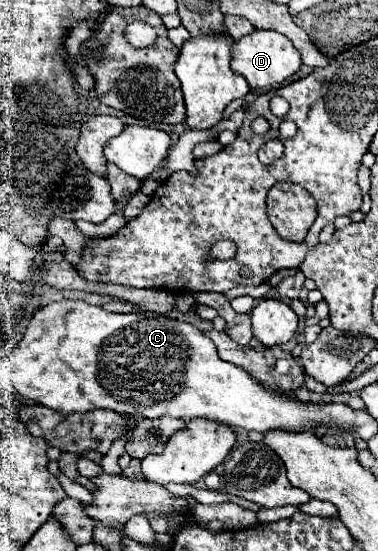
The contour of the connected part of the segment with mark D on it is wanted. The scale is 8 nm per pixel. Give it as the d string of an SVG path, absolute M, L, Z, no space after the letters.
M255 30L241 40L235 42L233 46L233 58L231 58L231 68L233 72L245 76L251 88L275 88L281 86L291 74L295 74L301 66L301 56L295 50L295 46L277 32L269 30Z

